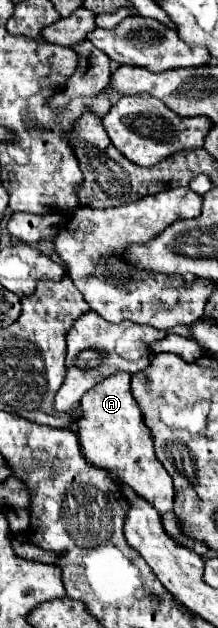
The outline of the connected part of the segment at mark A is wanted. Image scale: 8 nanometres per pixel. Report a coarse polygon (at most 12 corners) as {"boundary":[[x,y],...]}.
{"boundary":[[117,372],[81,398],[85,458],[159,514],[175,496]]}

